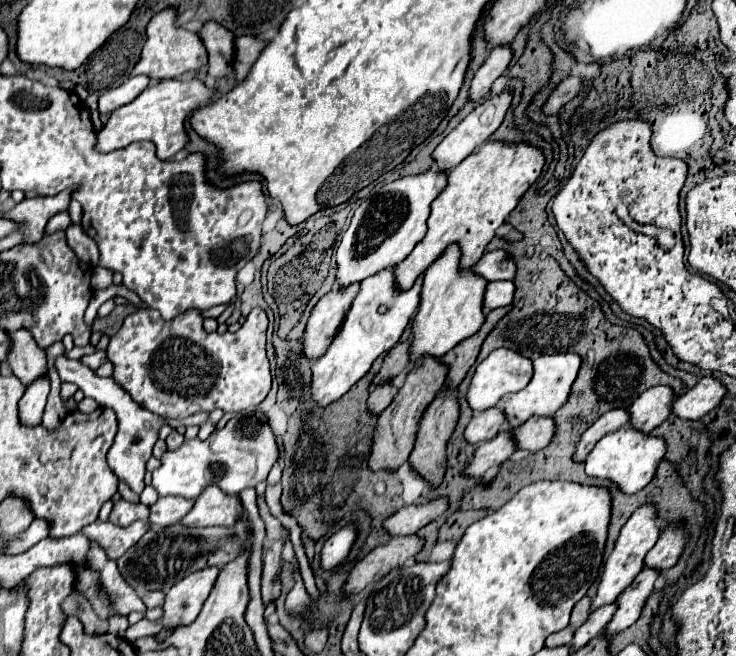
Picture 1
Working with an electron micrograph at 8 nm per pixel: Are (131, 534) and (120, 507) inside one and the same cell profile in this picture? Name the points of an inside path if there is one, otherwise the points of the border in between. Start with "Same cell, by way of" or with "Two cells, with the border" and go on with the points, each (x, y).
Two cells, with the border (108, 521), (120, 527), (130, 526), (131, 524), (134, 524), (136, 521), (143, 521), (151, 526)

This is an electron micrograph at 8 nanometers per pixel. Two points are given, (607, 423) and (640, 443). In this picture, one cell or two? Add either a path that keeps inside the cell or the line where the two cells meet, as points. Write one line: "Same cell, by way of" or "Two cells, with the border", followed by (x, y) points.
Two cells, with the border (583, 462), (603, 436), (631, 426)

